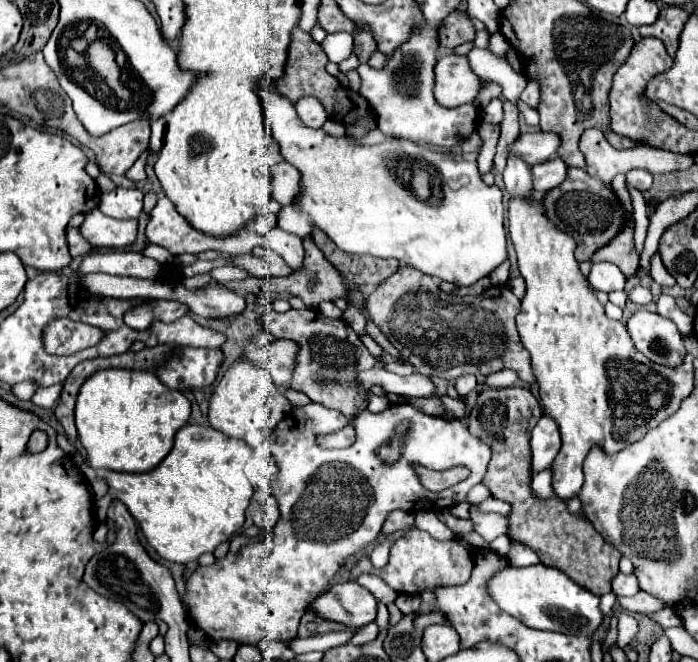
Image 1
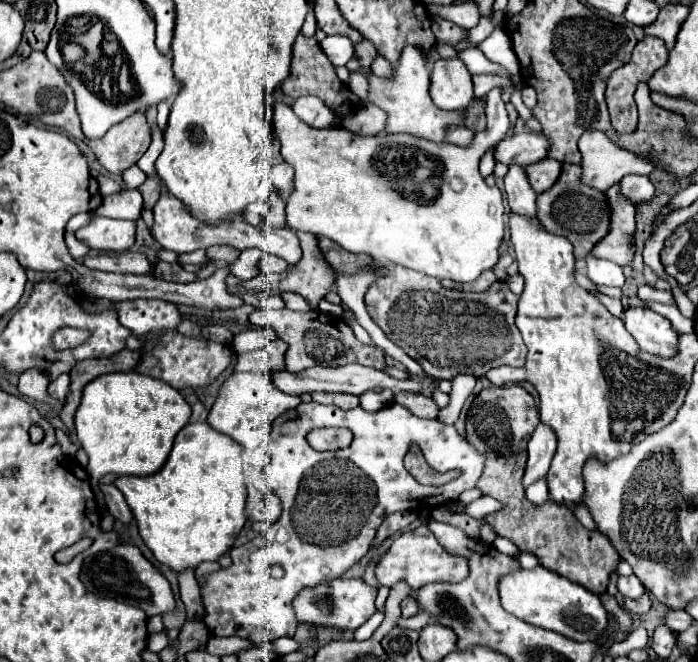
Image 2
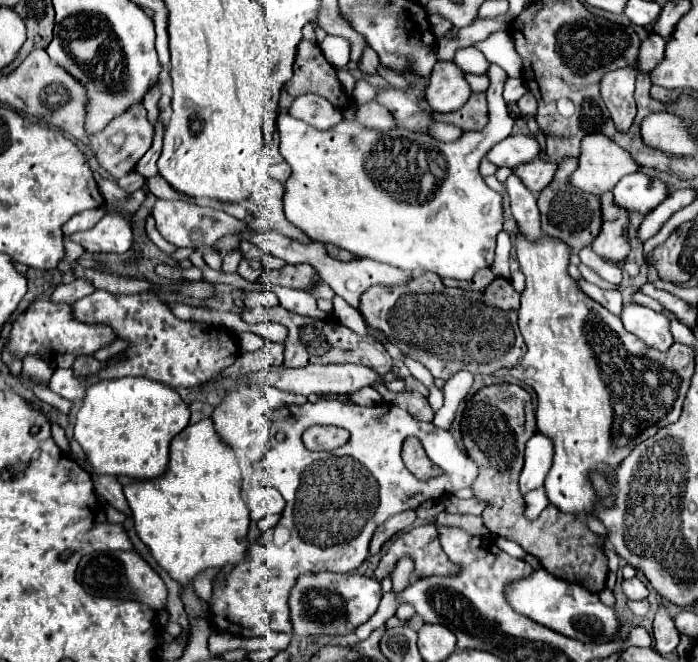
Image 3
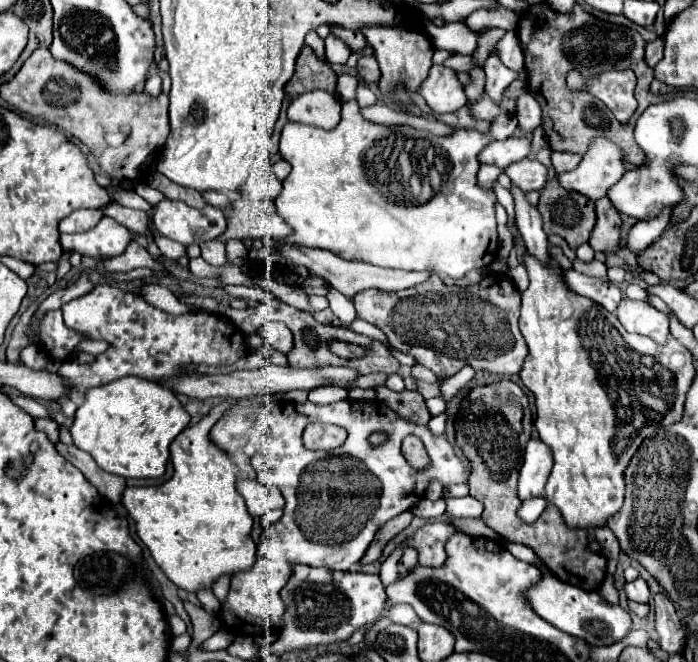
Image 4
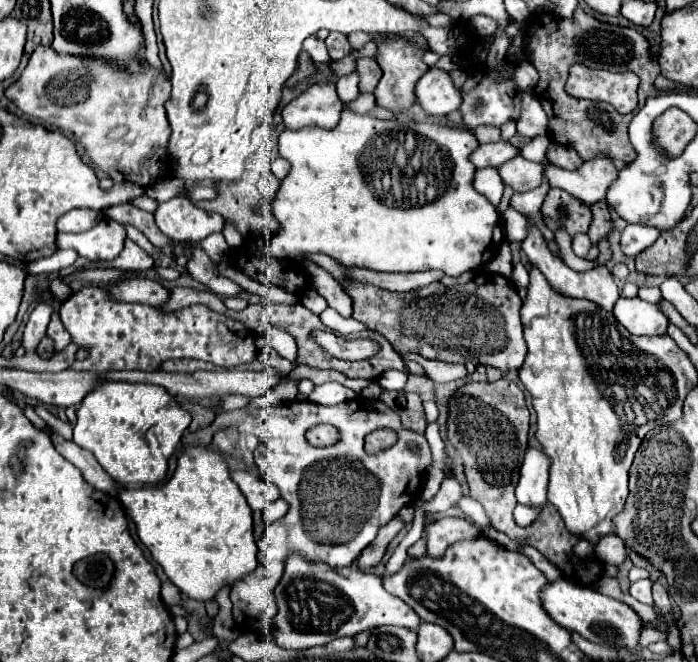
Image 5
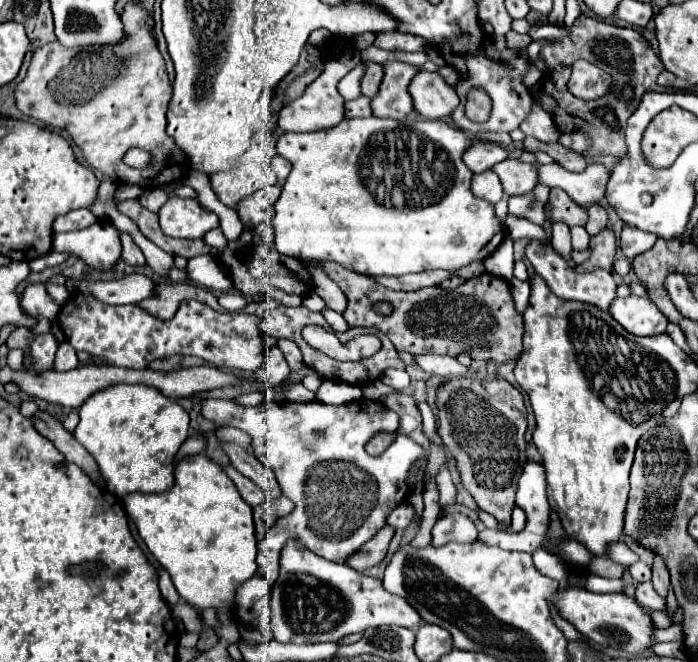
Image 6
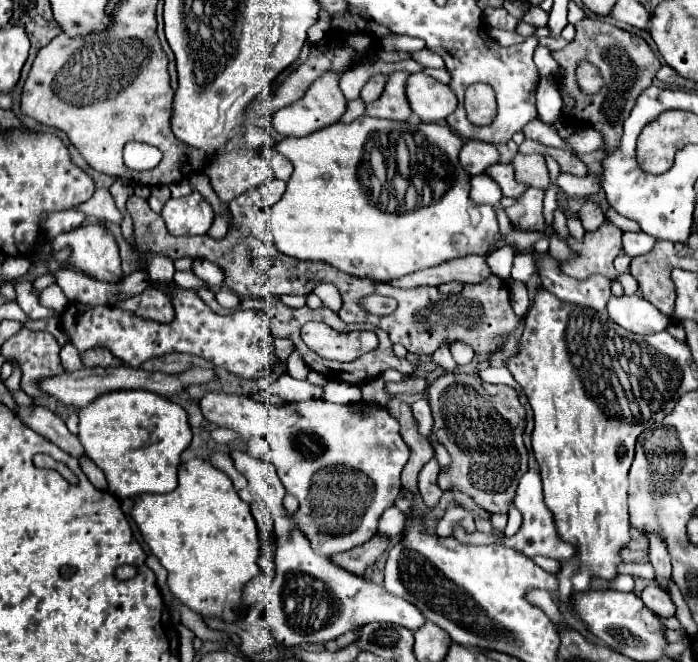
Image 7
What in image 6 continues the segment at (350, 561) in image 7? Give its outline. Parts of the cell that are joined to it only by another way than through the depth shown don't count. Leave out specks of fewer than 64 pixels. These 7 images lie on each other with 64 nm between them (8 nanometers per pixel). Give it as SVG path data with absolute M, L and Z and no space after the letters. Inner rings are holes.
M384 526L374 538L370 538L358 552L354 552L346 564L358 572L366 572L368 568L380 564L388 552L388 544L394 536L394 530L390 530L390 526Z

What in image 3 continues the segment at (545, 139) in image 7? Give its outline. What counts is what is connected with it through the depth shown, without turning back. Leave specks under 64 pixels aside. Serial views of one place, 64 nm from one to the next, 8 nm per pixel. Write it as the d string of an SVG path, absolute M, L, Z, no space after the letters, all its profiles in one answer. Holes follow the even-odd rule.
M526 92L520 100L518 100L518 110L520 110L520 116L526 118L526 116L536 116L536 98Z

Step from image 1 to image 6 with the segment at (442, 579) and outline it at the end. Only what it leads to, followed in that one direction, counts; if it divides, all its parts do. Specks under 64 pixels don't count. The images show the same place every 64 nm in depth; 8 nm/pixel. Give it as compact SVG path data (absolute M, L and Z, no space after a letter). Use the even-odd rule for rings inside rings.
M444 514L442 518L438 518L438 522L432 528L432 544L434 546L442 546L446 542L474 542L476 540L476 526L474 522L462 514Z

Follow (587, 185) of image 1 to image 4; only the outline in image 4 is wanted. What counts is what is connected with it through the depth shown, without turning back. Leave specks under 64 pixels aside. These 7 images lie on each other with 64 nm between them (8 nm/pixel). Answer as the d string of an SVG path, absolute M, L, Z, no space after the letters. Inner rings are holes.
M556 150L550 152L550 158L552 158L552 166L554 166L556 174L562 174L566 170L574 170L578 166L578 162L582 160L580 156L576 156L572 152L556 152ZM556 180L542 188L538 212L542 214L546 234L562 236L570 248L586 242L594 228L594 202L564 190Z

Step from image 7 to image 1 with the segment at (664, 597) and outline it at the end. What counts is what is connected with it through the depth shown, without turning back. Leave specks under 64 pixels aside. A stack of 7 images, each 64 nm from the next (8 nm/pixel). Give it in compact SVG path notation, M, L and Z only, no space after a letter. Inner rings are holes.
M618 574L614 580L612 580L612 590L618 594L618 596L634 596L640 592L640 586L638 586L638 580L634 574L630 576L624 576L624 574Z

